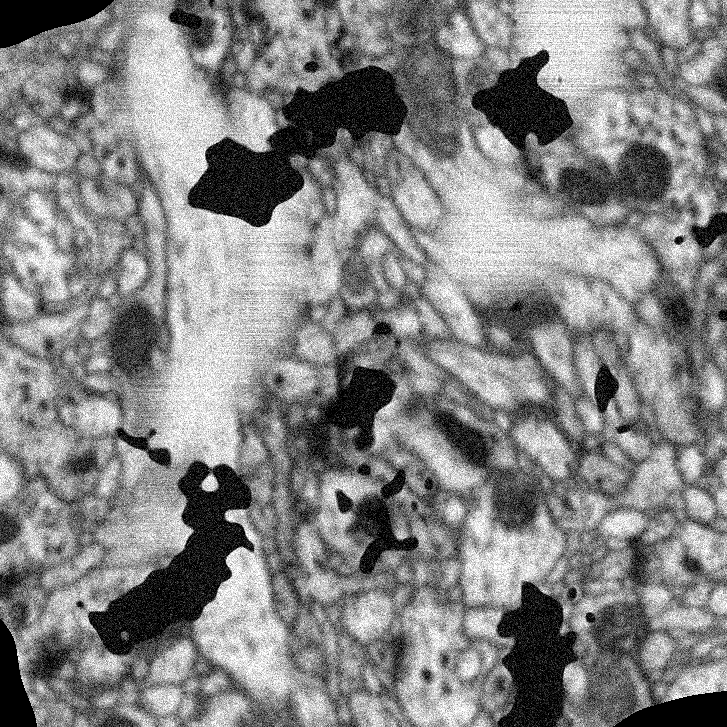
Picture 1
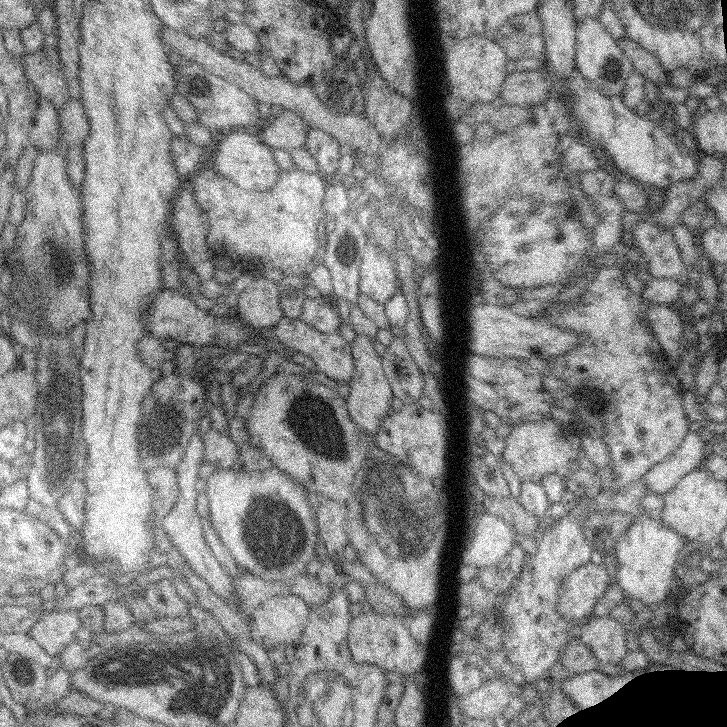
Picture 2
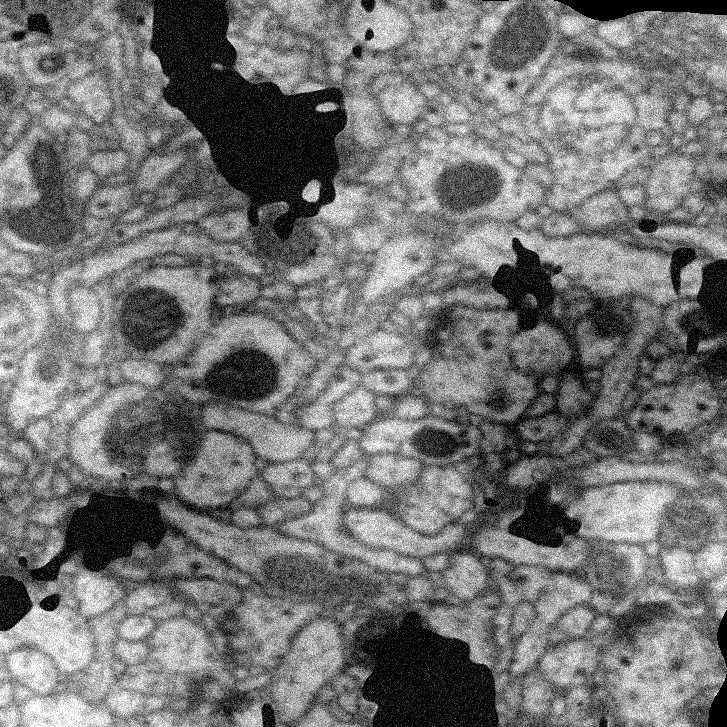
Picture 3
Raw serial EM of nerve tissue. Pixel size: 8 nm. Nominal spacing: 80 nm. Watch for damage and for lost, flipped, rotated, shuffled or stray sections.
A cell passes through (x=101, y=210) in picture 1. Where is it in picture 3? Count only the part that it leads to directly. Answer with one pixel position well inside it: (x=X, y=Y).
(x=604, y=211)

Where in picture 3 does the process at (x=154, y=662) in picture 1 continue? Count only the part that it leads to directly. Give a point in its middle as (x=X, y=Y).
(x=91, y=92)

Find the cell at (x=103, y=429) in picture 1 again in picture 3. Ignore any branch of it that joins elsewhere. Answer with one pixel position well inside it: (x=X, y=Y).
(x=403, y=103)

